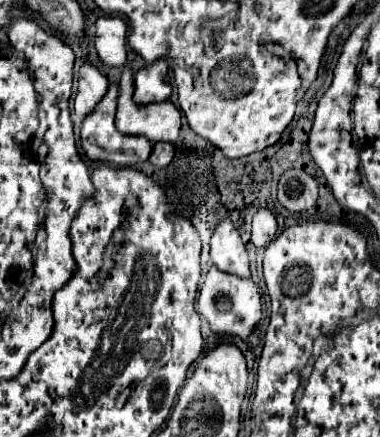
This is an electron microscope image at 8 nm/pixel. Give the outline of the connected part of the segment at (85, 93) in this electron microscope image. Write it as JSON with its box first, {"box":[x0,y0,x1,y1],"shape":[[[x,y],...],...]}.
{"box":[74,64,108,120],"shape":[[[82,64],[78,72],[78,92],[74,98],[74,112],[82,120],[94,106],[104,98],[108,90],[108,80],[100,74],[100,70],[92,64]]]}

